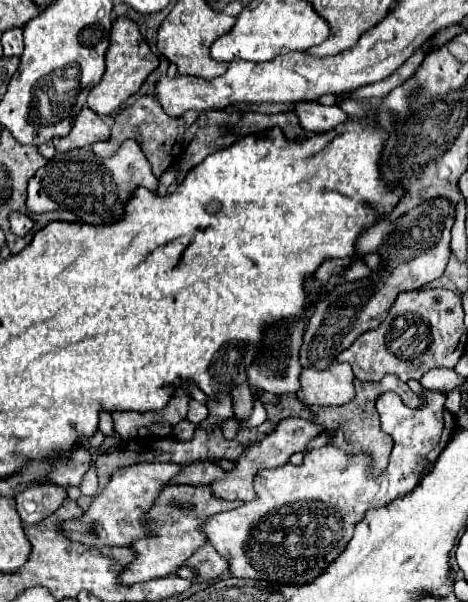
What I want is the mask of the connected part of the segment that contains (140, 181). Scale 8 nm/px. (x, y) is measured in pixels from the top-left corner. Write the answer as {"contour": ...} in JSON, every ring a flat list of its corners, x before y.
{"contour":[[126,140,118,152,112,158,100,158,96,154,92,154,92,150,88,148,88,152,84,150,74,150,74,152,66,152,66,154,56,154,44,168,40,168,32,180,28,182,28,212,48,212,48,210,70,210,74,212,82,222,86,224,94,224,94,226,104,226,104,224,116,224,124,218,124,210,126,210,126,202,134,196,136,188,148,188,152,192,158,190,158,178,152,174,148,160,144,158,140,146,136,140]]}

